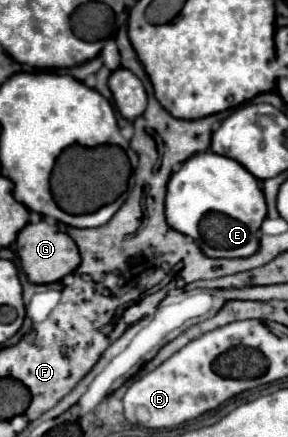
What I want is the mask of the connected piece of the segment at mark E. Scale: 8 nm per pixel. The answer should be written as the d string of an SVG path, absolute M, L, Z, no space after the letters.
M213 152L191 156L167 184L167 224L191 236L209 258L249 258L259 250L259 228L267 216L265 196L257 178L239 162Z

